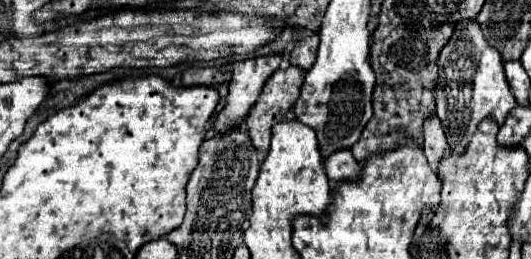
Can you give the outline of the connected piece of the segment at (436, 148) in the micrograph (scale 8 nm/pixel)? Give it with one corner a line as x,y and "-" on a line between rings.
435,115
425,119
423,149
425,149
425,155
429,159
429,165
437,171
437,165
439,165
441,157
445,155
445,151
449,149
449,145
445,143
445,133
441,129
441,119
435,117

